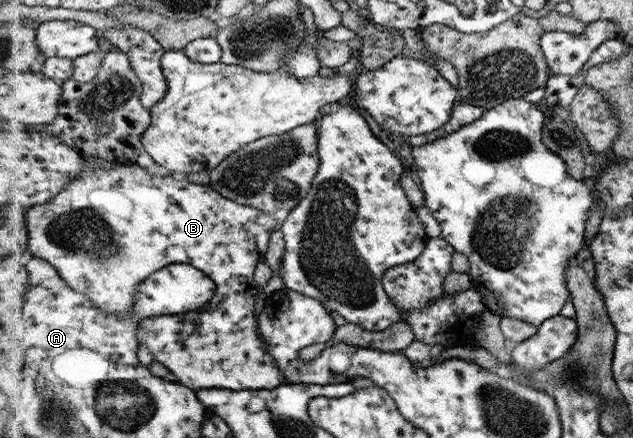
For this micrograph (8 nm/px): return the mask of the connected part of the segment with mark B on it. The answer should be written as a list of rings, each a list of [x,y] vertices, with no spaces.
[[[120,163],[113,169],[85,169],[81,176],[65,188],[53,201],[45,205],[36,205],[29,209],[27,214],[28,226],[30,231],[29,247],[33,255],[42,257],[52,264],[62,273],[63,279],[69,282],[73,289],[86,293],[100,308],[103,308],[111,315],[130,316],[134,312],[134,305],[138,299],[138,289],[141,288],[143,281],[160,269],[169,267],[173,264],[194,265],[197,269],[202,269],[210,275],[218,285],[216,296],[204,308],[193,310],[186,314],[177,315],[154,315],[145,318],[139,328],[139,339],[142,345],[151,349],[156,355],[156,359],[170,367],[175,373],[178,381],[187,387],[195,389],[233,389],[233,390],[259,390],[274,389],[284,384],[286,377],[282,369],[279,369],[278,362],[270,354],[268,345],[259,331],[259,316],[255,313],[257,303],[259,303],[259,288],[257,284],[256,271],[268,251],[270,237],[277,227],[277,222],[269,213],[257,209],[252,205],[241,205],[238,201],[225,197],[219,190],[212,186],[197,185],[191,183],[184,175],[170,173],[166,170],[157,169],[153,171],[139,164]]]

